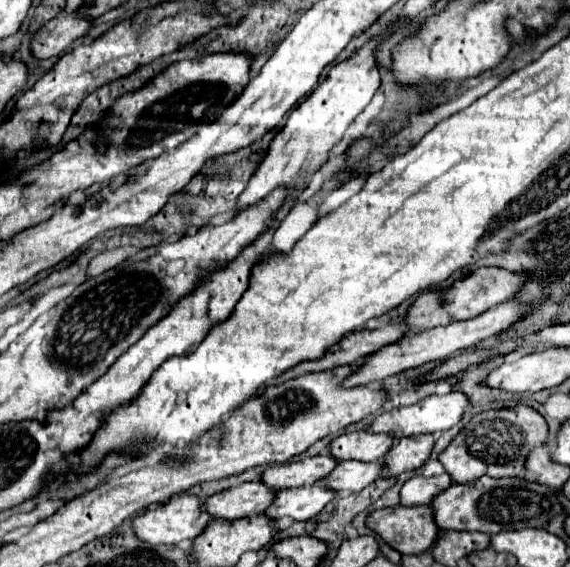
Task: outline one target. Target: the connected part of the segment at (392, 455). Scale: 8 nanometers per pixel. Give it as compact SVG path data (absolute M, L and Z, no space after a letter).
M406 437L390 447L384 455L384 477L398 477L404 471L416 471L430 457L434 437Z

